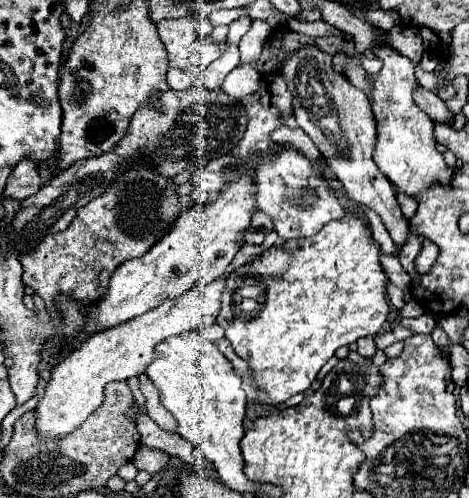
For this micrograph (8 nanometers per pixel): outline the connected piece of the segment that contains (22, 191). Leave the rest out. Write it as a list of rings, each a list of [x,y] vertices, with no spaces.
[[[22,160],[6,180],[4,198],[8,200],[24,200],[40,190],[40,174],[32,160]]]

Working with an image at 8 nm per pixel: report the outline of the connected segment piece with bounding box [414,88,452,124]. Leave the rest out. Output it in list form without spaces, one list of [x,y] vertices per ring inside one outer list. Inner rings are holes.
[[[418,88],[414,100],[416,100],[418,108],[424,110],[434,122],[448,122],[448,124],[452,124],[452,116],[450,116],[446,104],[434,92],[430,92],[426,88]]]

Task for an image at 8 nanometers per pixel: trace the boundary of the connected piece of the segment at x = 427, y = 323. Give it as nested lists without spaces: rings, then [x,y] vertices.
[[[424,314],[419,318],[403,318],[400,324],[416,334],[431,334],[437,322],[432,315]]]

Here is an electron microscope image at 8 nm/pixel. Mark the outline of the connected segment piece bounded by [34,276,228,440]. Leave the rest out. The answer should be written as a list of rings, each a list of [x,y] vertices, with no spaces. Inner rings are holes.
[[[218,278],[210,284],[196,284],[174,300],[162,302],[158,308],[148,310],[146,314],[128,320],[124,324],[106,328],[96,332],[78,350],[74,350],[64,362],[52,368],[50,380],[46,382],[44,396],[36,406],[36,430],[42,440],[60,440],[72,430],[80,428],[80,424],[102,404],[104,386],[114,380],[128,380],[146,370],[152,362],[152,348],[168,336],[178,336],[186,330],[212,326],[220,312],[220,298],[226,290],[226,278]]]

